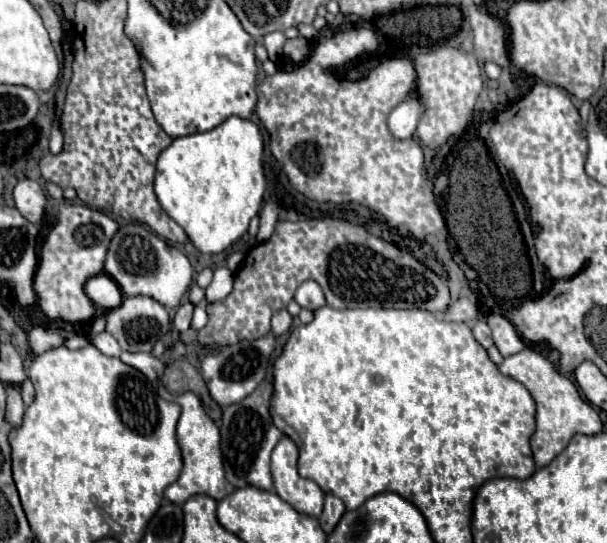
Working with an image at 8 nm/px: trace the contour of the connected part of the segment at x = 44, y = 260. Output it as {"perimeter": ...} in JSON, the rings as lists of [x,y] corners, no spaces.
{"perimeter":[[[71,201],[59,205],[57,221],[41,247],[39,267],[33,281],[37,311],[45,313],[49,319],[61,319],[67,323],[89,321],[95,315],[95,307],[85,293],[85,283],[103,271],[105,253],[115,231],[117,223],[97,209]]]}

